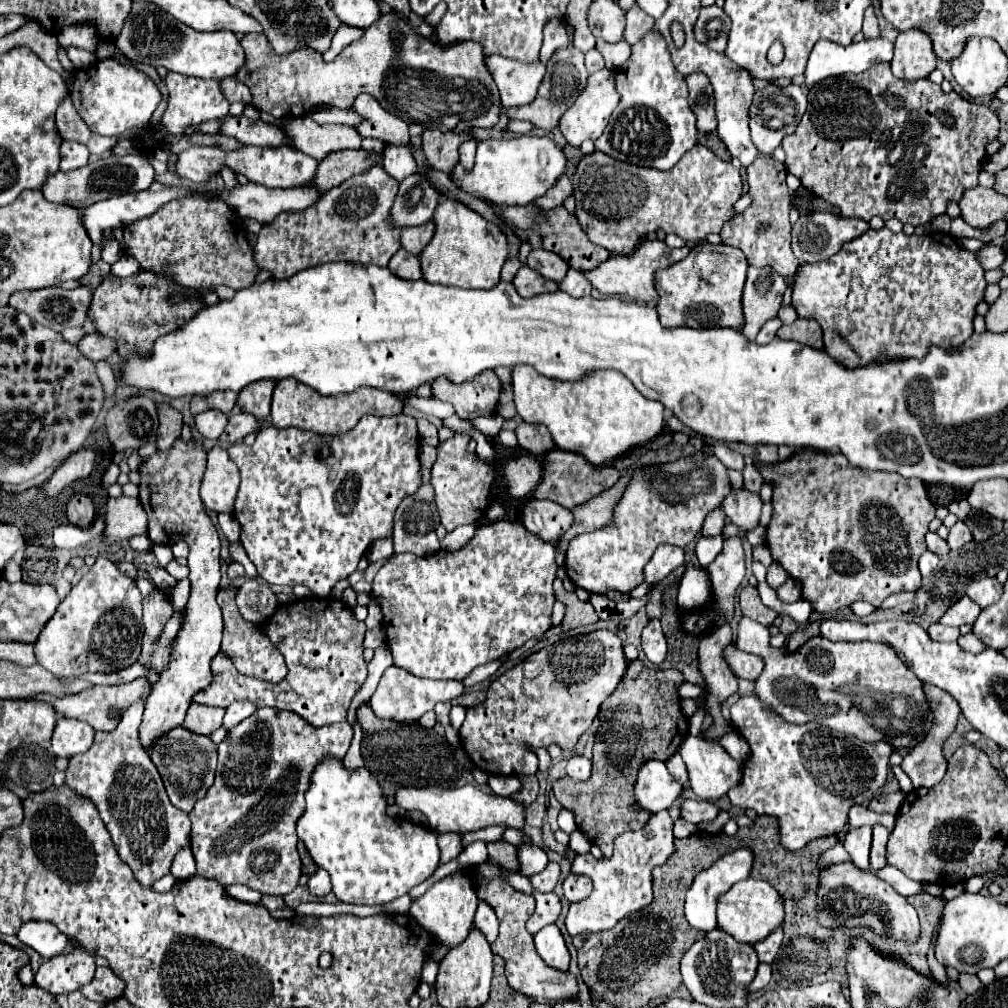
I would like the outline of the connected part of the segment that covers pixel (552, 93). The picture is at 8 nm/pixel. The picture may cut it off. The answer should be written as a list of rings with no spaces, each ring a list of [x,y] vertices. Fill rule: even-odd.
[[[569,46],[567,50],[557,50],[547,64],[547,74],[543,84],[539,86],[539,96],[535,98],[535,102],[523,108],[507,108],[505,114],[509,114],[511,120],[529,120],[541,130],[553,130],[559,124],[559,118],[563,116],[563,112],[577,100],[577,96],[585,88],[587,76],[589,72],[583,64],[583,52],[579,52],[573,46]]]

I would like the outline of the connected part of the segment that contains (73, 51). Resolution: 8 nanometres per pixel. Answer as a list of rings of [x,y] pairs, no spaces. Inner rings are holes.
[[[74,46],[67,48],[67,55],[78,70],[87,70],[97,62],[97,58],[94,54]]]

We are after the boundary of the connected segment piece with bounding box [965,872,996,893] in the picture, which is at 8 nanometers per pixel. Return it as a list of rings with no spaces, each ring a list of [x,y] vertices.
[[[988,872],[983,876],[974,876],[970,878],[965,882],[966,892],[978,893],[986,881],[993,880],[995,877],[996,874],[994,872]]]

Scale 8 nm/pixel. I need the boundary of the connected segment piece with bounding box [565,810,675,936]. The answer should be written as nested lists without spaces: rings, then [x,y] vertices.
[[[667,810],[657,812],[641,830],[623,832],[615,838],[615,852],[611,858],[593,858],[591,854],[579,854],[573,860],[571,872],[583,874],[593,880],[593,892],[589,898],[581,902],[573,902],[569,906],[569,914],[565,918],[567,932],[571,936],[591,934],[613,928],[623,916],[645,908],[653,900],[653,868],[663,866],[669,856],[675,852],[673,844],[673,818]]]

